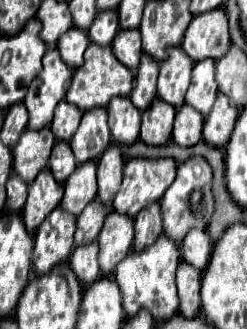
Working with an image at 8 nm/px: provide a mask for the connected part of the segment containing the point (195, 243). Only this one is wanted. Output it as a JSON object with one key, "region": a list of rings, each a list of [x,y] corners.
{"region":[[[188,231],[188,235],[184,237],[184,243],[180,245],[182,257],[192,263],[198,269],[204,269],[208,265],[210,253],[212,253],[212,241],[208,237],[206,231]]]}

